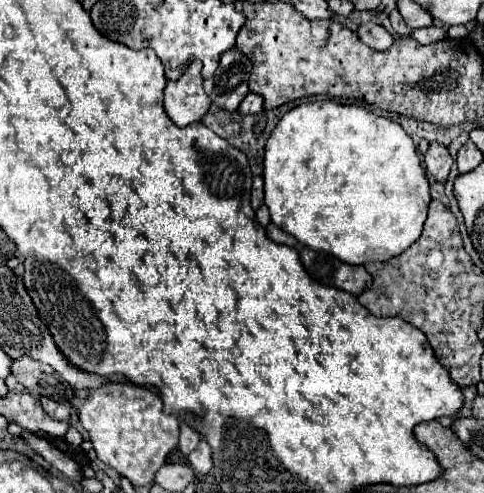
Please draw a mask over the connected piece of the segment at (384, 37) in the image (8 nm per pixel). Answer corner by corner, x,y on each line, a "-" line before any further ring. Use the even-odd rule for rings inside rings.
373,21
359,25
357,35
367,47
373,47
373,49
379,49
379,51
387,49
393,43
393,37
385,31
385,27
381,27
381,25
373,23

